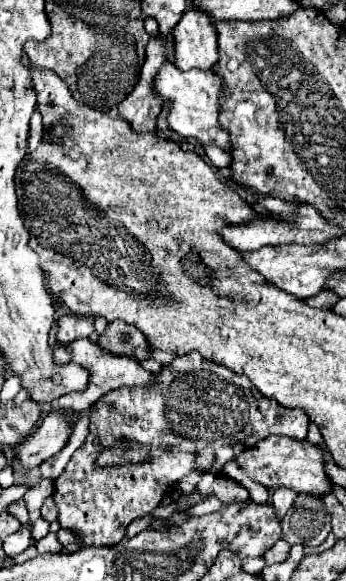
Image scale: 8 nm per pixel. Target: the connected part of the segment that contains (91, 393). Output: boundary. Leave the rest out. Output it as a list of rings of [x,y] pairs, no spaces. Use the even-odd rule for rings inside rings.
[[[81,338],[71,342],[71,354],[73,354],[73,362],[79,362],[81,366],[87,366],[87,370],[91,370],[91,386],[87,386],[85,392],[79,394],[67,394],[67,398],[61,398],[57,402],[59,408],[69,408],[69,410],[89,410],[91,404],[101,398],[103,394],[121,388],[121,386],[143,386],[143,388],[151,388],[155,382],[155,374],[147,372],[141,362],[133,356],[119,356],[119,354],[111,354],[107,350],[103,350],[99,344],[89,342],[89,338]]]

